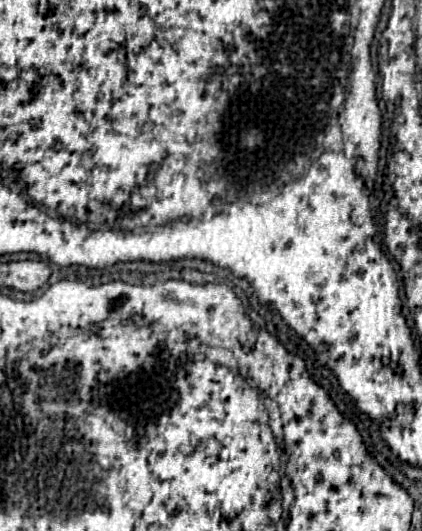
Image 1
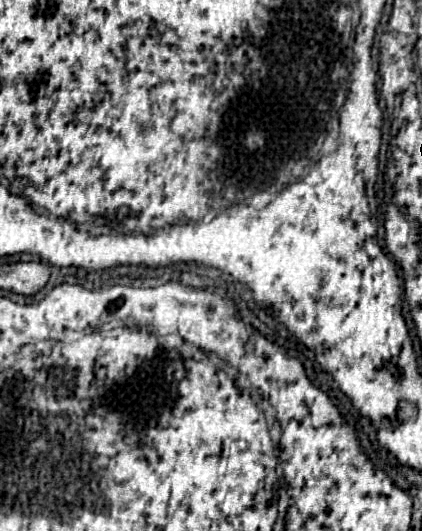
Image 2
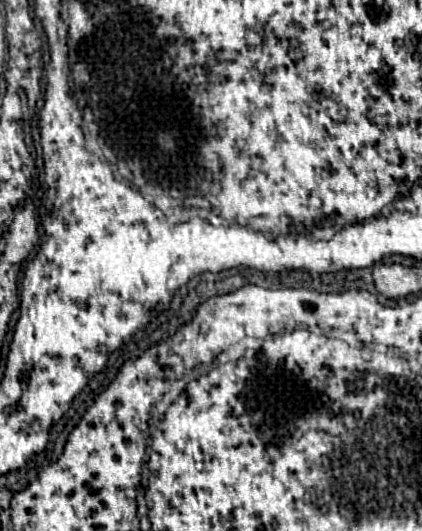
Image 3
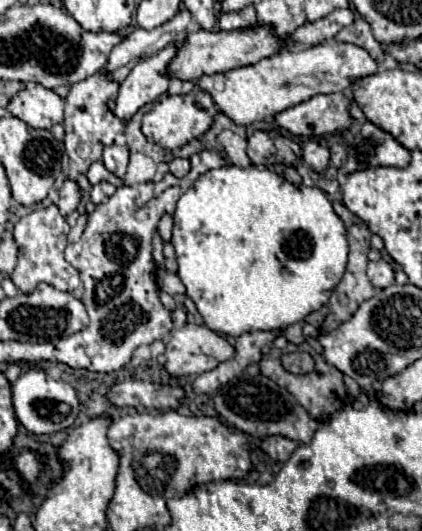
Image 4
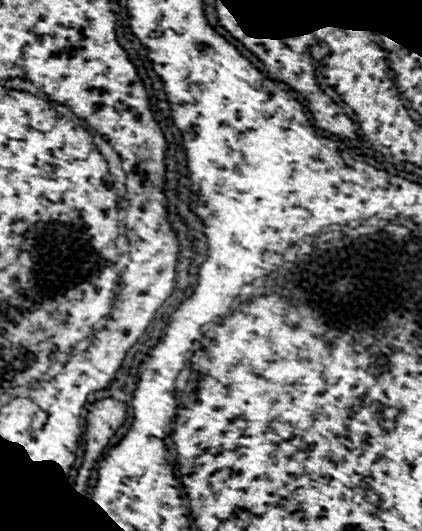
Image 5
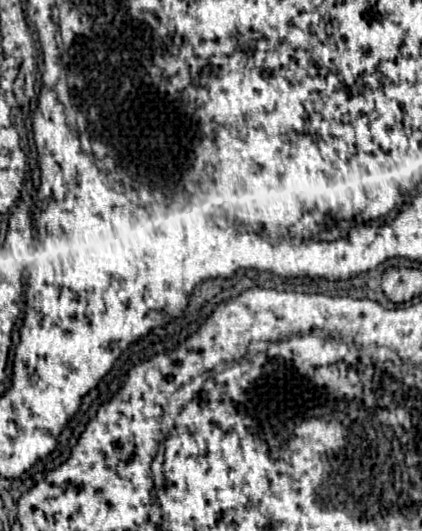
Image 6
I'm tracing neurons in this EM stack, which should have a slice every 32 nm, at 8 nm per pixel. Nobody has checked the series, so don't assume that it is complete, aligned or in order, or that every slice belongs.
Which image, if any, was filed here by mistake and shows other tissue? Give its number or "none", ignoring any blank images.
4

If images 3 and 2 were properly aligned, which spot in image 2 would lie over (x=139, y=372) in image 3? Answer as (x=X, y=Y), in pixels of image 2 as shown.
(x=282, y=372)

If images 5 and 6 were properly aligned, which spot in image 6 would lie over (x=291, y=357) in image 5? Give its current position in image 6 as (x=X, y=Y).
(x=246, y=153)

